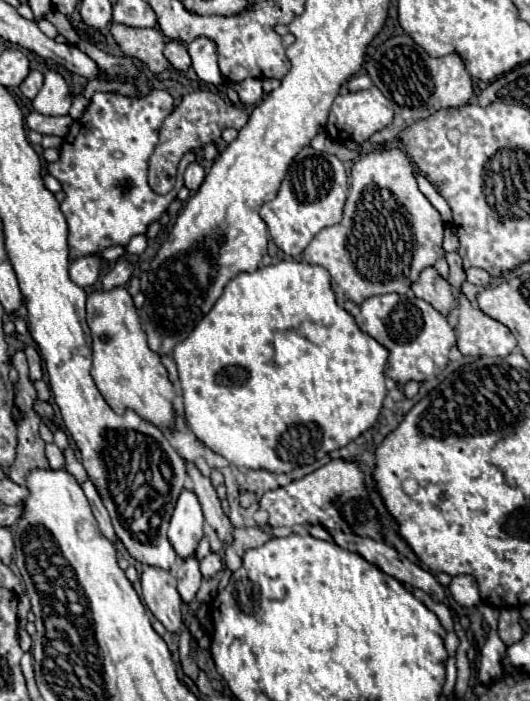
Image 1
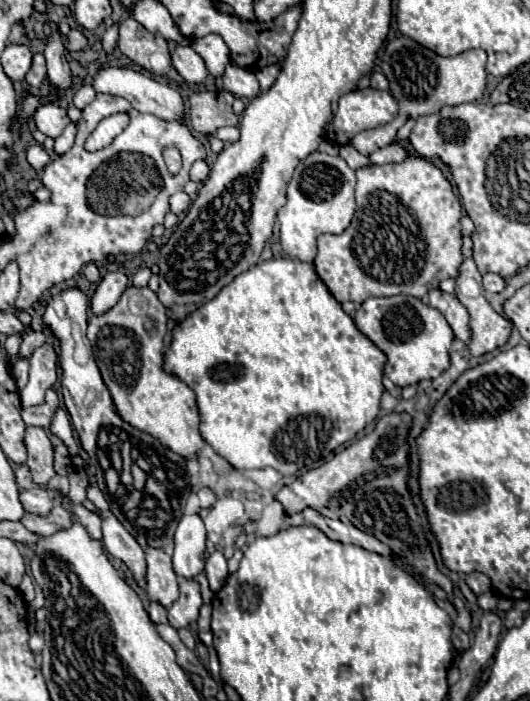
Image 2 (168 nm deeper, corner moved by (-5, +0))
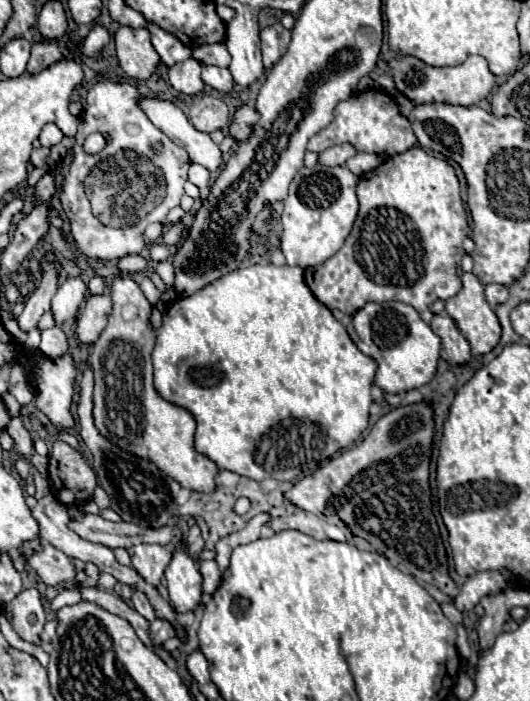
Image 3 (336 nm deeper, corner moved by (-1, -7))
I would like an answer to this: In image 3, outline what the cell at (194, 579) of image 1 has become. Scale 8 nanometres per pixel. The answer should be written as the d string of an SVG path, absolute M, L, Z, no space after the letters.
M154 620L154 622L150 622L150 638L152 638L154 648L162 648L162 644L168 638L174 638L174 636L176 636L176 632L174 632L174 628L166 620Z

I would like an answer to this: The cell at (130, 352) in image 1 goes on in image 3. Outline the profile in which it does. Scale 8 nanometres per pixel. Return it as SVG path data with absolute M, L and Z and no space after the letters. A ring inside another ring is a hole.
M116 278L112 288L112 312L102 336L90 346L94 370L94 426L114 446L128 454L154 462L166 476L182 488L194 492L214 492L218 466L194 450L196 420L188 410L166 402L152 384L152 348L156 334L150 326L152 306L132 278ZM148 320L148 330L146 330Z

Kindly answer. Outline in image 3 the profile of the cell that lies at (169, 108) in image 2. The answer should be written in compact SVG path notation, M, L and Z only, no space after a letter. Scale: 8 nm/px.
M142 96L140 100L142 110L150 116L152 124L158 126L162 132L166 132L174 144L182 146L192 162L198 162L206 166L210 172L218 172L222 166L222 152L220 148L210 140L206 132L196 130L186 114L174 106L172 102L158 100L158 98L148 98Z

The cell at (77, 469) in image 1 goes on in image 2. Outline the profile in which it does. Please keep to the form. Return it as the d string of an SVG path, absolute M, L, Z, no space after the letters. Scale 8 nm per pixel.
M88 485L88 489L86 489L86 497L88 497L88 499L90 499L98 509L108 509L106 499L104 499L102 491L100 491L96 485Z

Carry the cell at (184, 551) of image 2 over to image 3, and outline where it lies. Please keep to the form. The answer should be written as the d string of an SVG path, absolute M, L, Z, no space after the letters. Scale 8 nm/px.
M184 544L176 546L174 558L164 576L168 580L168 594L176 612L194 612L202 600L202 576L196 568L196 562L188 556Z

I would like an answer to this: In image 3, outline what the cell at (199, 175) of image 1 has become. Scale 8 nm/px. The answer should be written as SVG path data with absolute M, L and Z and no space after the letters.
M190 164L190 172L188 172L188 180L192 184L196 184L200 190L206 190L210 184L210 172L200 166L200 164Z

